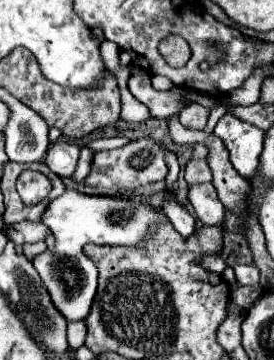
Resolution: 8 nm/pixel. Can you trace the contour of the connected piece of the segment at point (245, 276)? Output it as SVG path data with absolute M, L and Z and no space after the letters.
M236 264L234 266L234 274L236 274L236 280L240 284L258 284L258 268L252 264L252 266L244 266L244 264Z

